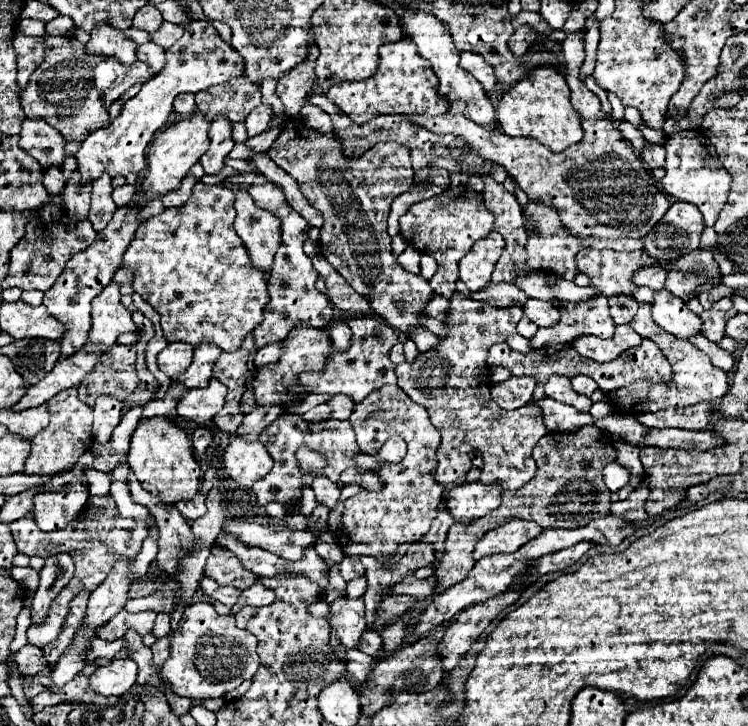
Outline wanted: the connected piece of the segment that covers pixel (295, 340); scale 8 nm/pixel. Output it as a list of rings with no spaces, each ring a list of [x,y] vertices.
[[[298,325],[290,331],[286,337],[286,347],[282,351],[282,359],[278,359],[278,367],[258,367],[254,373],[254,397],[256,397],[256,407],[274,407],[280,405],[284,409],[298,405],[306,397],[306,389],[298,387],[298,375],[302,371],[322,371],[326,359],[332,353],[332,337],[328,327],[326,329],[316,329],[310,325]]]

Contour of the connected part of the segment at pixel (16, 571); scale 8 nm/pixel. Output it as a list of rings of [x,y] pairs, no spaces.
[[[12,567],[10,577],[28,593],[34,593],[38,589],[38,571],[34,571],[32,567]]]

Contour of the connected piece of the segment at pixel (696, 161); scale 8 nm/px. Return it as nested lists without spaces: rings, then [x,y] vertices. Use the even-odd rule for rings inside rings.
[[[698,133],[696,137],[682,137],[672,135],[666,143],[666,175],[662,179],[662,189],[666,195],[670,195],[676,201],[692,203],[700,209],[706,227],[712,227],[718,219],[718,213],[722,211],[728,191],[730,191],[732,175],[722,167],[714,145]]]

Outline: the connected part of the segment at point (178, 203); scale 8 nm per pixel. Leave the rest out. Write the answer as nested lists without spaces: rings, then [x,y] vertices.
[[[188,175],[186,181],[182,181],[180,189],[168,193],[168,195],[162,199],[162,203],[164,203],[166,207],[182,207],[182,205],[190,199],[190,195],[192,195],[192,187],[194,187],[194,185],[196,185],[194,175]]]

